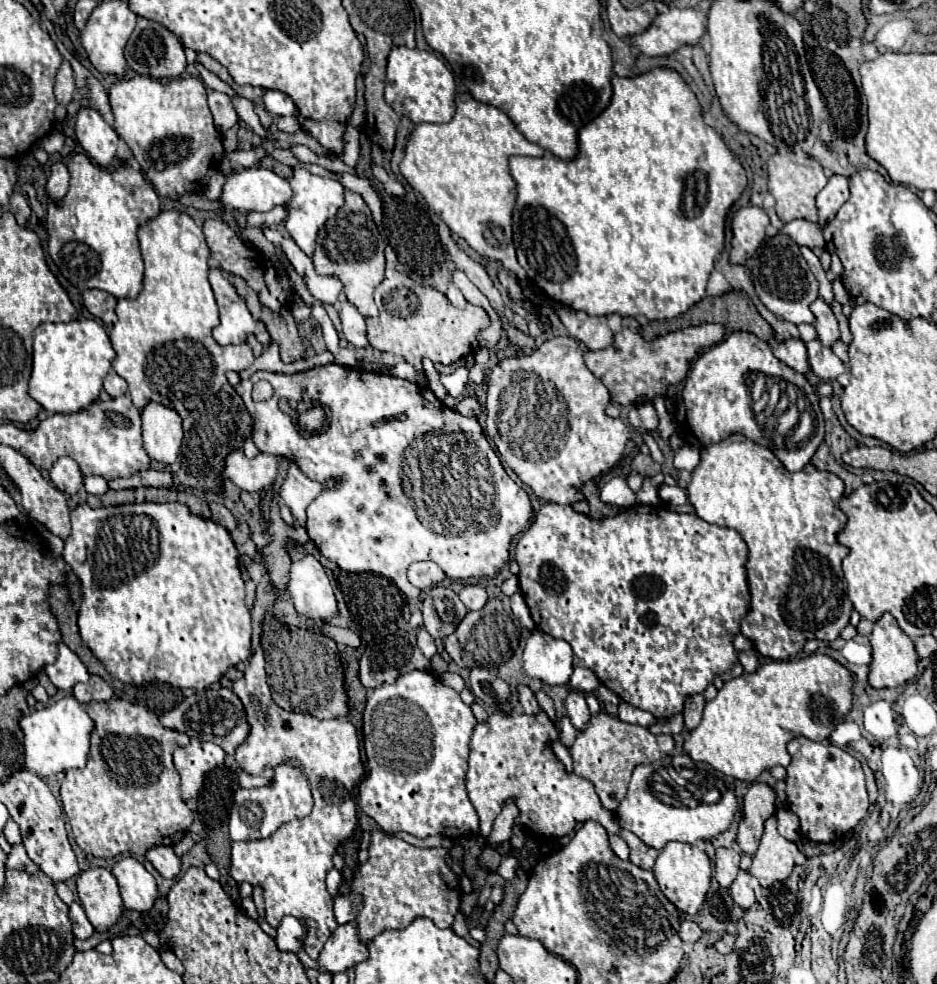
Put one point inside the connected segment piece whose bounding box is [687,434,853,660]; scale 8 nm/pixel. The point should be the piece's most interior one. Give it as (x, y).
(790, 521)

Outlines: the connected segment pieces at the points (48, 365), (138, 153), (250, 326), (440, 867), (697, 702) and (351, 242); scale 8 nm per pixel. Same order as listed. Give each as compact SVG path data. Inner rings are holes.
M71 320L67 324L45 322L35 328L33 340L33 372L29 380L29 394L47 412L79 412L99 398L103 378L111 370L115 350L105 328L93 320Z
M135 76L131 80L119 80L109 90L109 102L115 114L115 130L131 148L135 160L141 164L141 172L149 178L159 196L177 200L183 194L201 194L207 188L209 174L215 172L223 158L223 144L207 106L207 92L203 82L185 76L167 84L151 80L147 76Z
M211 268L209 282L221 314L221 324L213 330L213 338L219 344L243 344L249 336L255 336L267 350L271 344L271 336L265 324L251 316L245 300L237 294L235 286L227 280L223 270Z
M373 832L369 860L359 866L351 890L363 896L363 908L355 916L361 942L373 940L383 930L405 928L413 918L429 918L439 928L451 928L459 910L461 890L455 874L445 864L445 848L417 848L401 838Z
M695 694L695 696L687 698L685 710L683 710L685 732L691 732L695 726L699 726L699 718L703 716L703 706L705 706L705 698L701 694Z
M345 190L345 206L337 214L335 220L329 220L325 224L327 236L323 242L315 248L313 254L313 266L317 274L335 276L341 280L347 300L367 318L377 318L379 310L373 302L373 290L381 284L383 272L385 272L385 244L377 232L377 226L373 222L371 210L361 198L361 194Z

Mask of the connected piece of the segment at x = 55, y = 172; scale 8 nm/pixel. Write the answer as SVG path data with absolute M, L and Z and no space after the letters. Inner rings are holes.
M57 162L51 168L51 176L49 176L47 184L45 184L45 194L47 194L47 198L51 198L55 202L61 202L63 196L67 194L67 188L69 188L67 166L63 162Z

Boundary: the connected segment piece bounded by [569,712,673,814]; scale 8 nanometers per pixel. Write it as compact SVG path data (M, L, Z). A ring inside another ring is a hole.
M599 712L597 716L593 716L587 730L583 730L583 734L577 734L577 740L569 748L571 760L573 760L573 772L593 782L603 808L613 814L617 812L621 800L625 798L633 768L641 764L651 764L671 754L671 750L673 750L671 736L665 736L665 734L653 736L649 728L625 724L619 718L613 718L605 712Z

